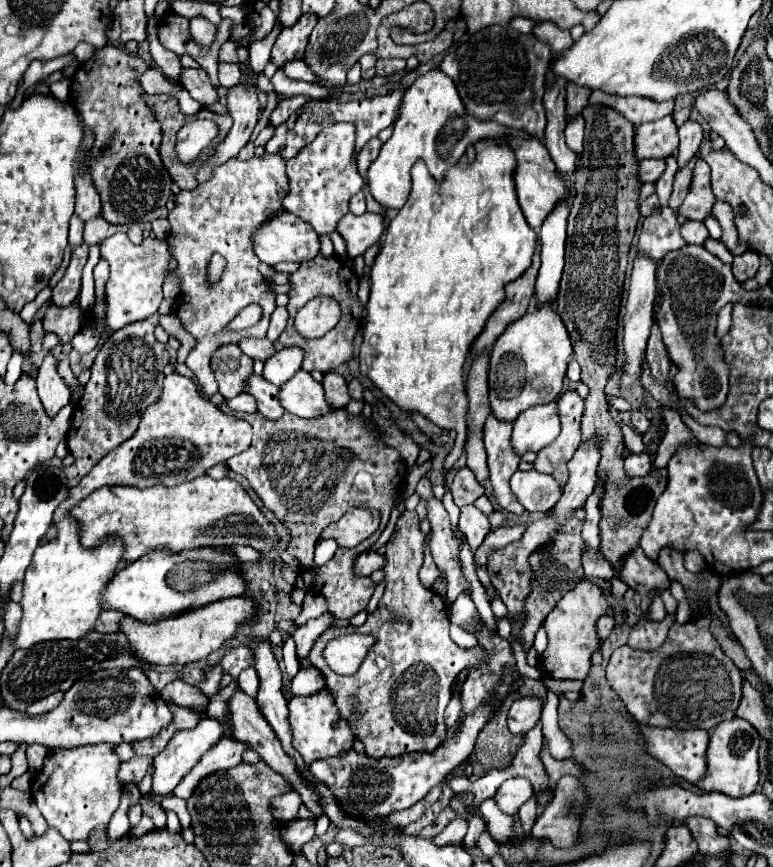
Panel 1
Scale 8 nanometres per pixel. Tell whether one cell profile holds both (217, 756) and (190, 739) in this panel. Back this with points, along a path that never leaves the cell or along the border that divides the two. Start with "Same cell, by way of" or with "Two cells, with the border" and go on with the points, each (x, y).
Two cells, with the border (181, 780), (185, 777), (185, 774), (188, 774), (193, 769), (196, 761), (199, 761), (200, 757), (203, 757), (203, 754), (215, 746), (222, 737)

